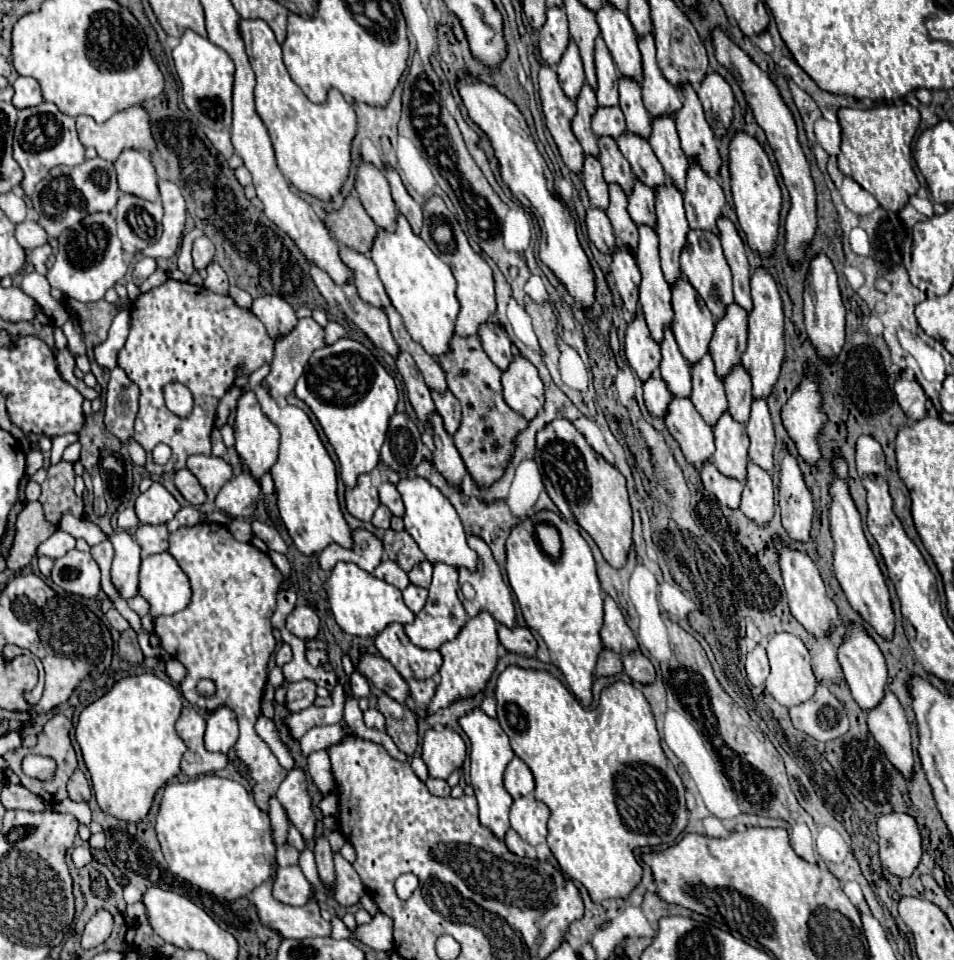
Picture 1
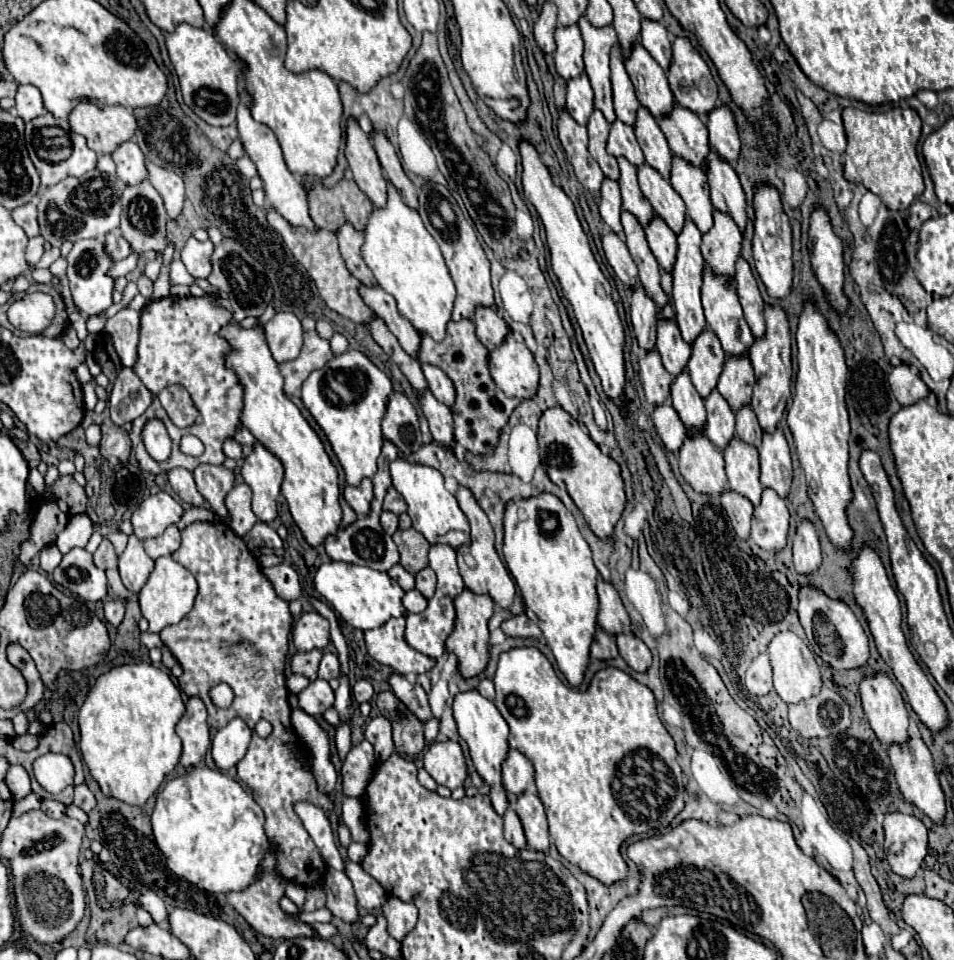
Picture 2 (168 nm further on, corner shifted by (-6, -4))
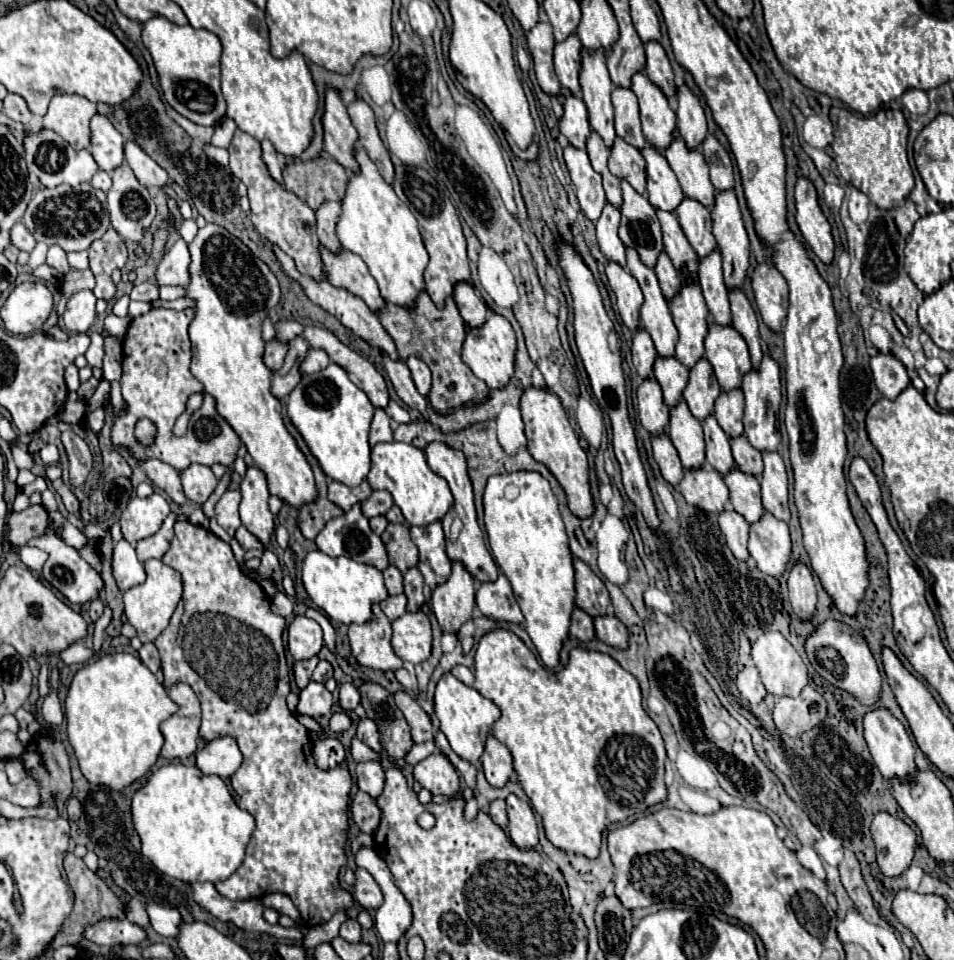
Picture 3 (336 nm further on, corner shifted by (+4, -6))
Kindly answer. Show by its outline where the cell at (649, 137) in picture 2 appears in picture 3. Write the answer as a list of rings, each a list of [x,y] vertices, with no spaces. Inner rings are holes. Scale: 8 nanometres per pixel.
[[[648,145],[642,151],[646,159],[646,171],[648,171],[648,201],[654,209],[660,211],[676,211],[676,207],[682,203],[684,193],[680,191],[680,183],[670,169],[668,161],[660,151],[656,151],[652,145]]]

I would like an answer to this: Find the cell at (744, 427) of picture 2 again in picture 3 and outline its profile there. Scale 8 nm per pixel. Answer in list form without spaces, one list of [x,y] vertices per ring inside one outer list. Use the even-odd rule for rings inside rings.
[[[736,437],[736,439],[730,439],[730,445],[732,445],[732,453],[734,453],[734,459],[736,459],[736,465],[740,467],[740,471],[752,475],[752,477],[758,477],[762,475],[764,471],[764,463],[762,463],[762,453],[756,451],[748,439],[744,437]]]

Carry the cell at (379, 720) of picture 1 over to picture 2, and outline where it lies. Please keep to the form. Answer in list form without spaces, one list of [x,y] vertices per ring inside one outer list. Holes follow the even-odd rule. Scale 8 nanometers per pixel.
[[[378,715],[378,717],[370,719],[364,727],[364,735],[374,745],[376,759],[386,759],[394,751],[392,727],[390,727],[390,721],[386,717]]]

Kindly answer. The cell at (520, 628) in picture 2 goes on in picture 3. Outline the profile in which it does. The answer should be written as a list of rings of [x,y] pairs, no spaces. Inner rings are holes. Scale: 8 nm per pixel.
[[[502,573],[498,575],[496,581],[480,583],[480,587],[476,591],[476,605],[490,619],[524,623],[524,615],[514,599],[510,581]]]

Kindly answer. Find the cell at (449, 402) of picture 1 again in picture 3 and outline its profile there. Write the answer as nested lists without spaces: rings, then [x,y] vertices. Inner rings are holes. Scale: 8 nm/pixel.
[[[408,357],[406,365],[412,371],[412,379],[414,379],[416,389],[420,391],[420,395],[428,395],[430,383],[432,383],[430,381],[430,369],[428,369],[428,365],[422,359],[418,359],[418,357]]]

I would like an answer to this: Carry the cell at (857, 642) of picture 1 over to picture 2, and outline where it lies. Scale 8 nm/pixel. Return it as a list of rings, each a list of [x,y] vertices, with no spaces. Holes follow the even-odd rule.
[[[878,671],[860,681],[860,697],[864,713],[876,737],[888,743],[904,743],[908,739],[908,713],[894,681]]]

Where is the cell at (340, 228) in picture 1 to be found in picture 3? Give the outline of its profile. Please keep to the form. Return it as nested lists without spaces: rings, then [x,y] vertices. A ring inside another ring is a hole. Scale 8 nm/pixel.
[[[318,157],[312,161],[292,161],[282,169],[288,191],[304,197],[316,211],[324,201],[342,201],[348,171],[332,157]]]

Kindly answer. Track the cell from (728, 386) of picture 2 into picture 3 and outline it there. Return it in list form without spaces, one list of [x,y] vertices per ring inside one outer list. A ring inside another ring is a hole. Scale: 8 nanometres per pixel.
[[[734,389],[734,391],[728,391],[728,393],[722,391],[722,395],[716,399],[714,417],[728,437],[744,435],[742,415],[744,415],[744,395],[742,395],[742,391],[740,389]]]

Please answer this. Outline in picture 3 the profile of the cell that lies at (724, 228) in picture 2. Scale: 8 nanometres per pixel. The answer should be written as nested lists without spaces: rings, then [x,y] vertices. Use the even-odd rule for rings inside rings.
[[[712,251],[708,257],[700,259],[698,263],[698,275],[700,275],[700,289],[706,299],[706,305],[710,309],[710,315],[714,323],[728,327],[732,325],[732,313],[728,303],[728,291],[722,279],[722,257],[720,251]]]

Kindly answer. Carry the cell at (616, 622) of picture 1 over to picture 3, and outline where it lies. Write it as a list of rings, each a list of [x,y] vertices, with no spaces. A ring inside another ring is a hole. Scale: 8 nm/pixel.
[[[574,557],[576,571],[576,597],[574,603],[588,615],[606,615],[610,611],[610,595],[602,579],[578,557]]]

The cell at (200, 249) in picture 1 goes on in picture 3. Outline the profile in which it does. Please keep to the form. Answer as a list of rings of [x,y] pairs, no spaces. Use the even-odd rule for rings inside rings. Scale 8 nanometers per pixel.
[[[178,239],[174,247],[162,257],[156,269],[156,281],[158,285],[180,285],[186,287],[190,283],[188,275],[190,265],[190,253],[184,239]]]

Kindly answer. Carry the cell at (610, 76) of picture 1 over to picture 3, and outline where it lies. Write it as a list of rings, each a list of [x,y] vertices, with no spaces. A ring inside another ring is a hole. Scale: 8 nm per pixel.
[[[616,87],[614,93],[612,93],[612,103],[614,103],[614,117],[616,117],[618,137],[642,151],[648,143],[646,143],[646,139],[642,135],[640,109],[638,109],[636,95],[630,89]]]

